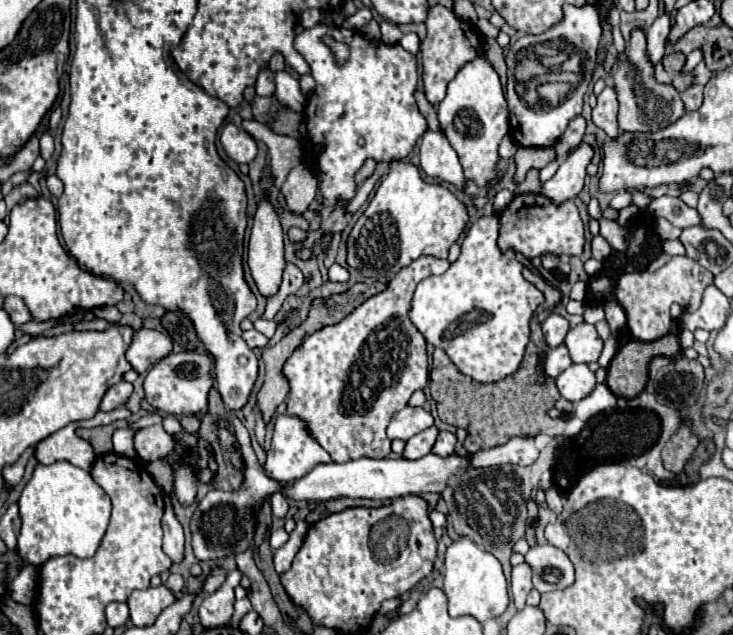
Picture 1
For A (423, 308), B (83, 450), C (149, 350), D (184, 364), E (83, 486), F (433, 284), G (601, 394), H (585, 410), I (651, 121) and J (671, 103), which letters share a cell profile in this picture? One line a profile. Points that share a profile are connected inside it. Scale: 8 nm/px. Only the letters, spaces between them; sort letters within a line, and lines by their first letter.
A F
B
C
D
E
G H
I J

